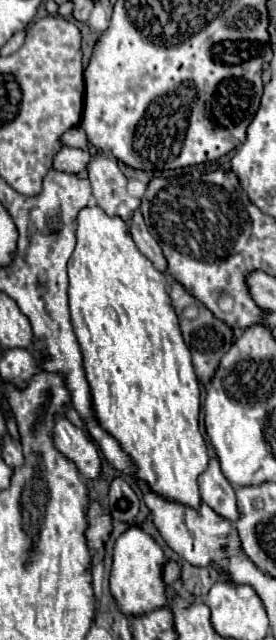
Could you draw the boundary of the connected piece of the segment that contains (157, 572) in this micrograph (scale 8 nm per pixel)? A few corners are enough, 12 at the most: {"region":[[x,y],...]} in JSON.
{"region":[[130,526],[114,544],[110,592],[126,616],[164,606],[158,542]]}

